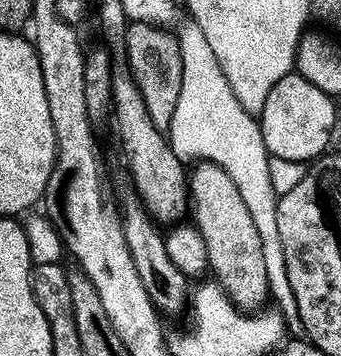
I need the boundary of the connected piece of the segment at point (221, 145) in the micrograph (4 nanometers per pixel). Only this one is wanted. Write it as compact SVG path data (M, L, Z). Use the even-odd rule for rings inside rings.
M187 20L186 24L179 24L175 30L176 39L179 43L179 53L182 55L182 88L179 91L178 104L174 116L166 130L166 136L171 143L171 150L178 159L185 163L198 160L214 162L230 175L234 180L235 187L241 192L246 207L249 208L250 217L254 221L254 227L258 230L259 239L262 242L262 257L265 260L268 291L271 300L278 306L277 310L284 320L285 330L293 340L305 340L307 333L302 323L301 315L298 314L298 303L291 290L289 276L286 273L285 251L282 250L282 237L278 233L278 221L276 217L276 202L278 194L270 183L270 156L266 143L263 142L263 132L260 129L259 120L253 114L247 113L238 103L234 91L230 91L229 80L221 69L221 64L215 58L202 27L193 20Z

